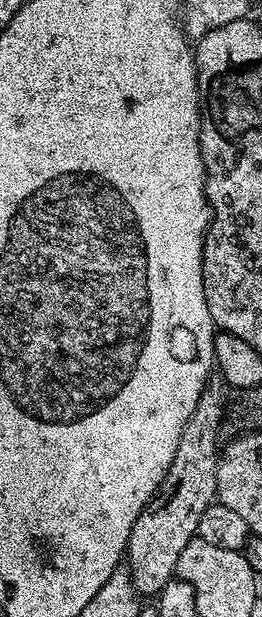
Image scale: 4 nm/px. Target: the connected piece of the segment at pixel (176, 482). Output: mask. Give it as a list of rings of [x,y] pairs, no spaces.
[[[209,383],[198,398],[198,406],[182,430],[178,451],[174,454],[174,462],[170,462],[166,478],[142,514],[138,514],[134,530],[130,530],[126,567],[132,573],[132,585],[137,593],[145,597],[148,595],[148,598],[155,597],[166,586],[166,582],[174,579],[178,558],[182,558],[186,542],[197,539],[198,522],[216,500],[218,445],[221,443],[226,403],[225,389],[217,384]]]

